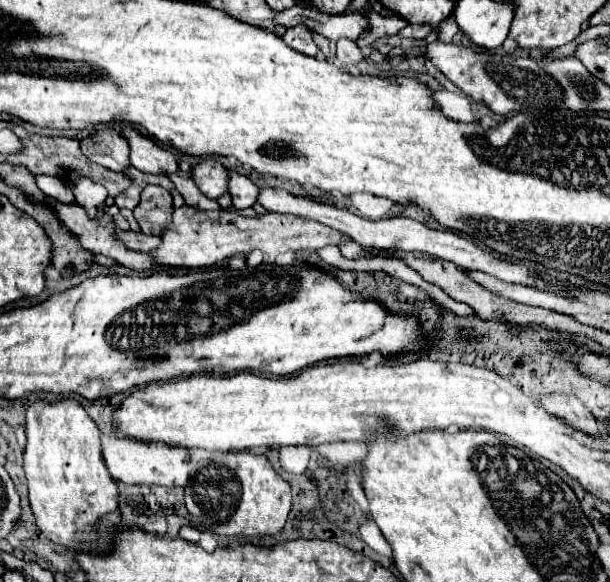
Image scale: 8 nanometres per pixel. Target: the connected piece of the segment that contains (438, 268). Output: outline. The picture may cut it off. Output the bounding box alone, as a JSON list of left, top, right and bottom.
[396,251,582,333]

